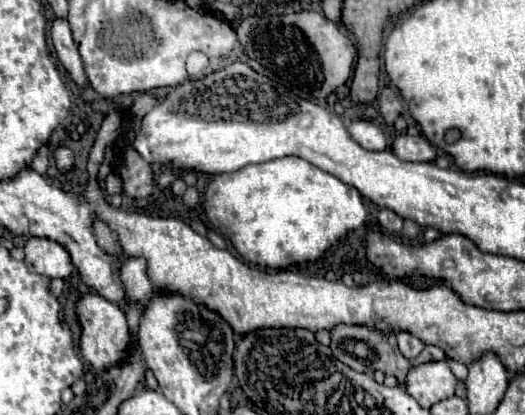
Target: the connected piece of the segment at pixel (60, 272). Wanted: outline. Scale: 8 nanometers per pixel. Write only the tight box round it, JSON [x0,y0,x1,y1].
[24,238,74,278]

